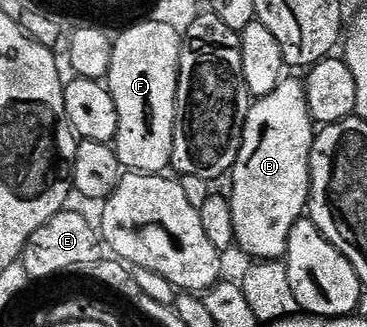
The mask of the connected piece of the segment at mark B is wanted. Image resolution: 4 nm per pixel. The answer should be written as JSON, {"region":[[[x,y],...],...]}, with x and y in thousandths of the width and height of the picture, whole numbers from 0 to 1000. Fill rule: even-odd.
{"region":[[[777,235],[728,294],[687,312],[659,407],[657,462],[624,532],[640,749],[698,801],[757,798],[779,777],[787,706],[828,661],[847,599],[847,462],[858,379],[839,339],[837,284],[815,245]]]}

